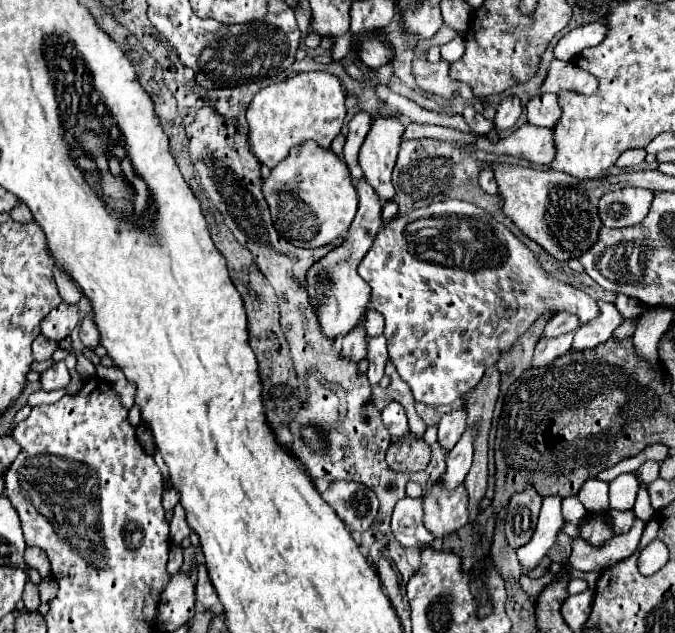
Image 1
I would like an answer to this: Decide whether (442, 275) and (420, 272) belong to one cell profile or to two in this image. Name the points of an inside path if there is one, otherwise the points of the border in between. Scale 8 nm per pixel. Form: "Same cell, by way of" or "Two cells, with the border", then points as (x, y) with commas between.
Same cell, by way of (431, 273)

